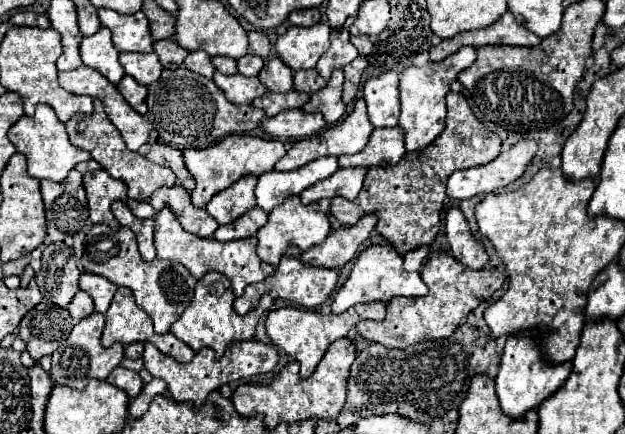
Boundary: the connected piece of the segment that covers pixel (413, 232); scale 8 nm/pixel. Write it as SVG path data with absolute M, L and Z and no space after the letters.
M448 92L446 106L446 128L432 144L418 152L406 152L404 158L394 166L368 168L364 188L356 200L348 202L340 196L332 198L332 216L344 226L356 224L356 220L360 220L364 214L378 216L378 232L396 248L400 256L418 246L428 246L440 230L440 212L450 174L488 164L500 154L500 138L494 132L488 132L488 128L484 128L480 120L472 116L472 110L462 94Z

